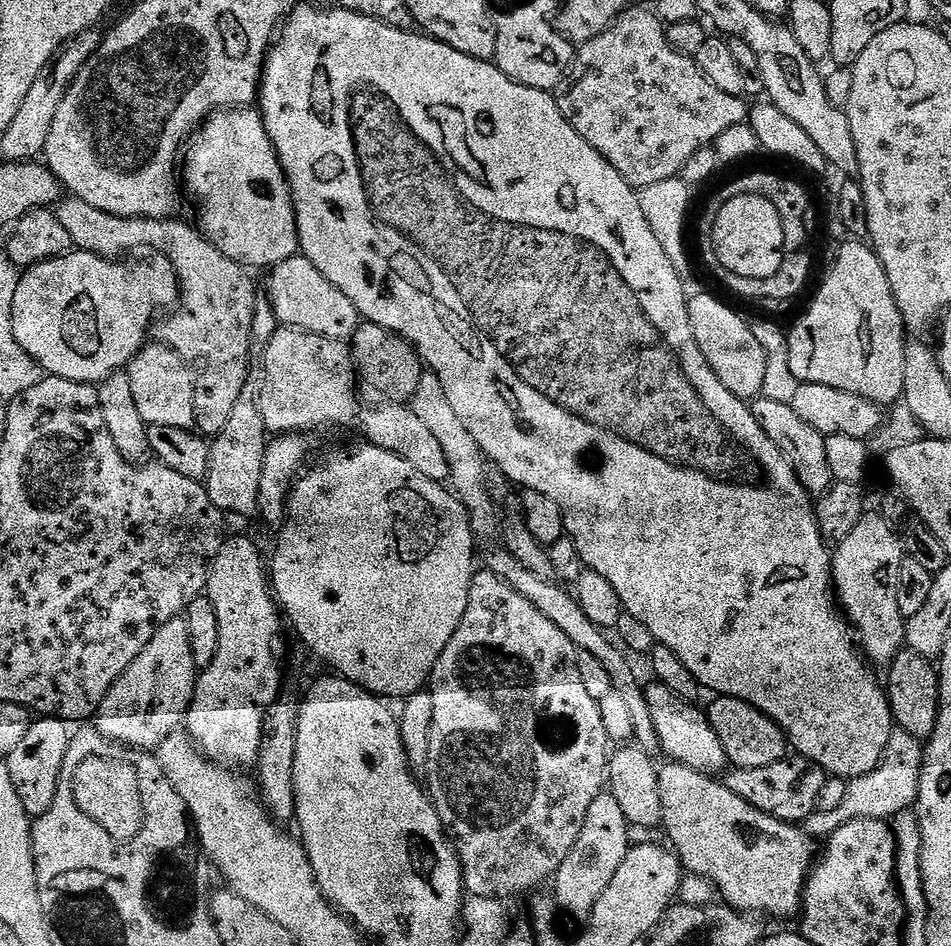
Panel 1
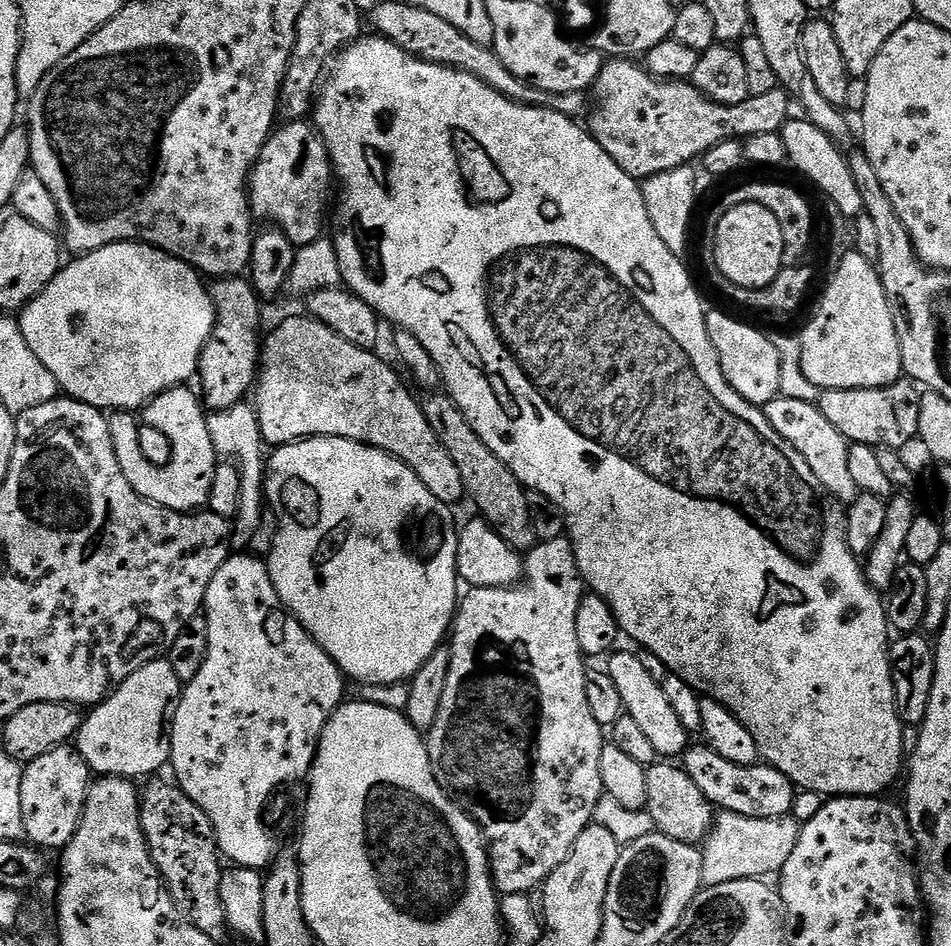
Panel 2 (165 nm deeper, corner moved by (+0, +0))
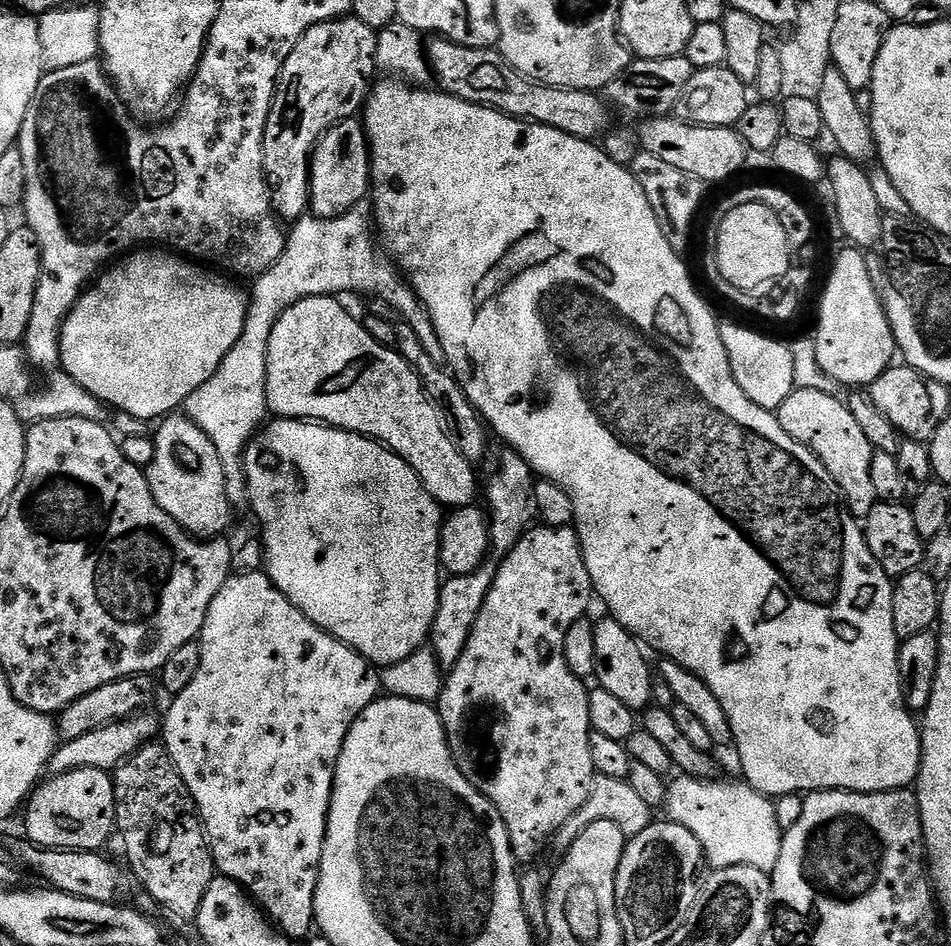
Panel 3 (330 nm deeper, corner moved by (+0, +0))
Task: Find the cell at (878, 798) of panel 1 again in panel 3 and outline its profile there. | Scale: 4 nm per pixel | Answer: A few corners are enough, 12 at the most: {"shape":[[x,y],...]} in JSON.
{"shape":[[677,775],[667,819],[713,869],[778,866],[776,805],[747,782]]}

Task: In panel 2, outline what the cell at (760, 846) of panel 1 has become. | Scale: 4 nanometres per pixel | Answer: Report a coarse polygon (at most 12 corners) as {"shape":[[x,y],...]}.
{"shape":[[672,762],[646,774],[655,831],[699,845],[714,809]]}

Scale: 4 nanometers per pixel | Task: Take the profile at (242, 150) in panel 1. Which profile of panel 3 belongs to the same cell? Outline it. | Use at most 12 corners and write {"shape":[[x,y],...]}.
{"shape":[[338,121],[312,151],[311,215],[329,220],[369,195],[363,123]]}

